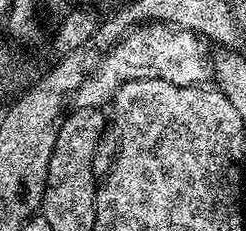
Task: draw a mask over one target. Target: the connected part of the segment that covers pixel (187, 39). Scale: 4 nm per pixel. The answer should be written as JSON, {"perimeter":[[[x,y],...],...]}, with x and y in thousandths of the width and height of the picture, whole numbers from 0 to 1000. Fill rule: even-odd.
{"perimeter":[[[610,91],[528,121],[476,190],[411,242],[423,247],[390,312],[362,307],[333,372],[317,372],[301,420],[309,468],[411,472],[512,355],[654,346],[707,355],[707,372],[829,372],[854,346],[850,195],[801,139],[659,91]]]}

